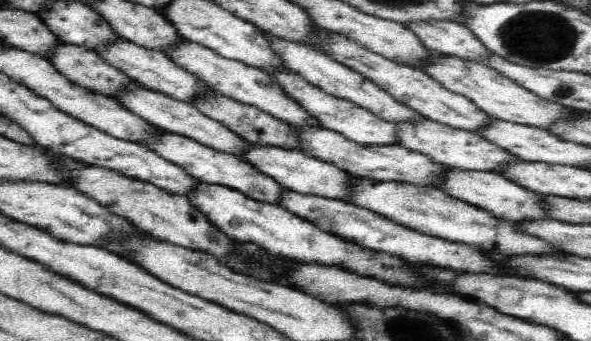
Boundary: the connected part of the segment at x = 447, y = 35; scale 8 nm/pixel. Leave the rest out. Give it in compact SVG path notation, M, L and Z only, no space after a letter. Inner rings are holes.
M427 20L427 22L409 22L406 28L422 41L425 48L436 53L445 53L462 61L472 61L487 66L487 58L493 52L485 48L481 40L465 25L447 20Z

